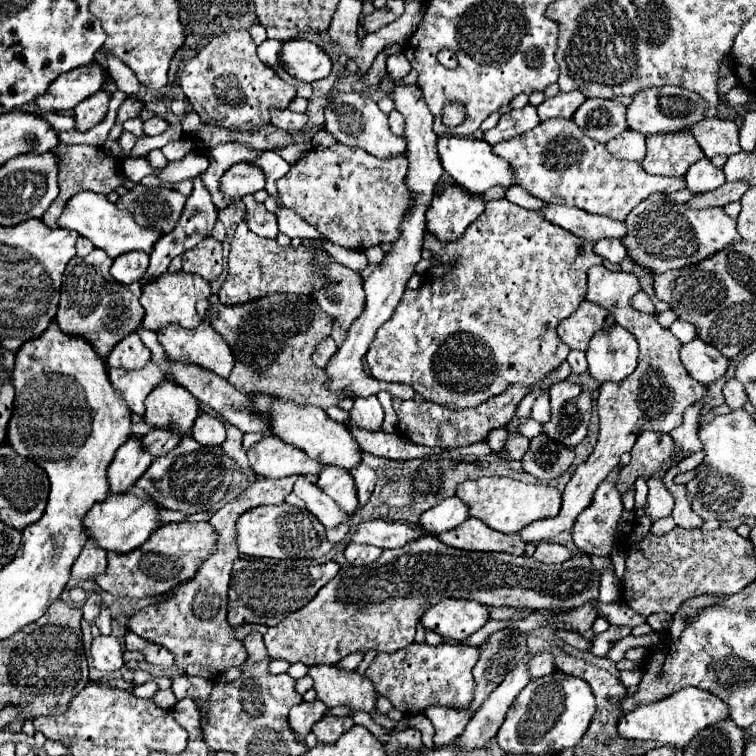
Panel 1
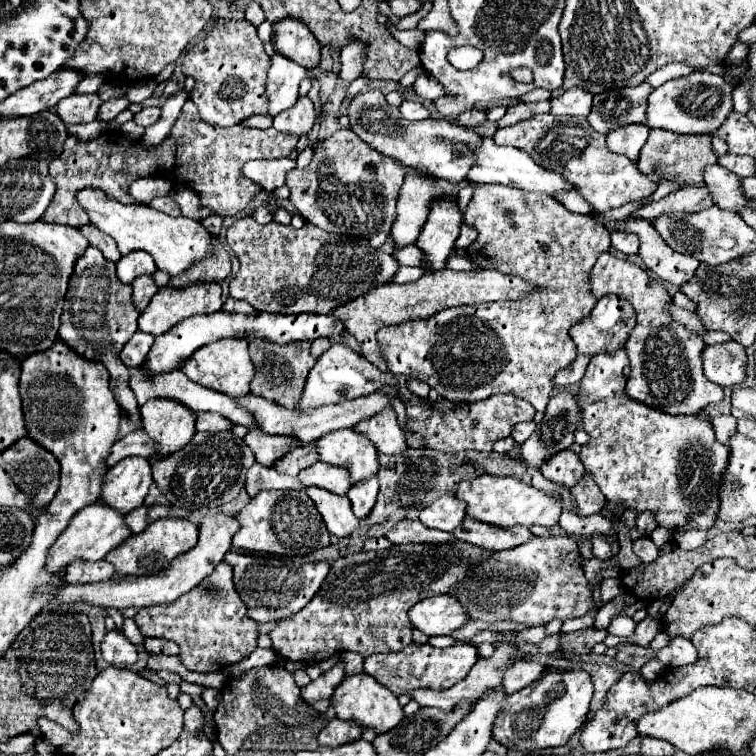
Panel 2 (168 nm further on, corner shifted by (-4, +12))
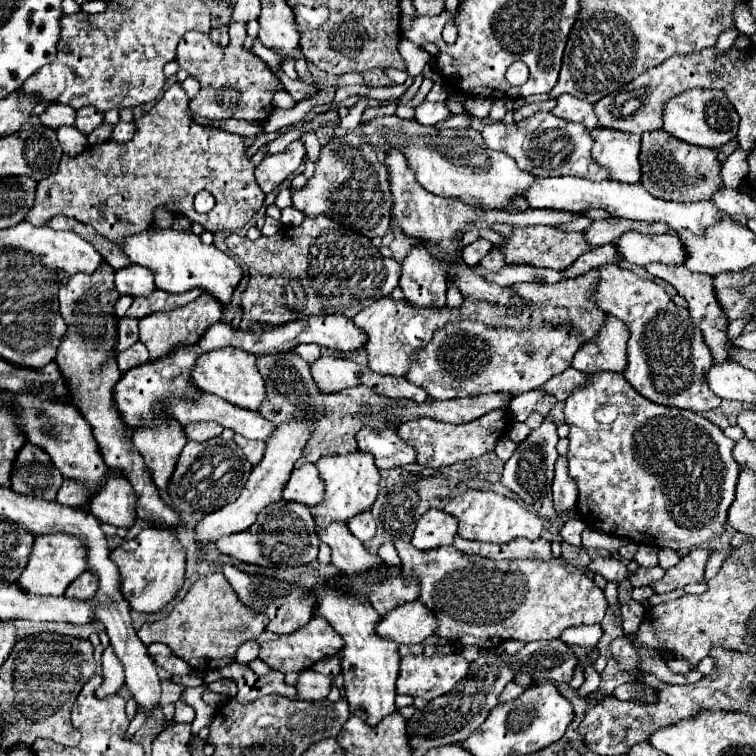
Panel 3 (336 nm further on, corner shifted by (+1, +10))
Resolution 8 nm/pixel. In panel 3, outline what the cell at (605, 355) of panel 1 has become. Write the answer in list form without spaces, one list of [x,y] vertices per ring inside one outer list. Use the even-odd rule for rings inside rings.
[[[598,372],[592,374],[590,380],[576,388],[566,404],[564,404],[564,418],[566,424],[570,426],[570,446],[568,446],[568,474],[570,478],[578,484],[578,502],[576,502],[576,512],[580,516],[580,520],[592,530],[602,530],[608,534],[614,534],[618,538],[636,542],[636,544],[652,544],[656,548],[670,548],[670,550],[690,550],[690,548],[698,548],[702,544],[712,542],[714,538],[718,538],[724,530],[726,530],[726,522],[728,522],[728,508],[734,502],[734,494],[736,494],[736,482],[738,482],[738,474],[740,468],[736,464],[736,460],[732,458],[732,448],[734,448],[734,440],[726,438],[724,432],[712,424],[710,420],[706,420],[702,414],[696,414],[692,410],[678,410],[678,408],[668,408],[662,404],[654,404],[648,398],[644,398],[642,394],[638,394],[630,382],[622,376],[622,374],[610,374],[610,372]]]

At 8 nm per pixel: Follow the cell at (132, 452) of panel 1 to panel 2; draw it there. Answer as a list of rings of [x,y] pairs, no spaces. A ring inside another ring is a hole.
[[[127,456],[109,468],[101,500],[111,504],[111,508],[119,508],[121,512],[131,512],[145,502],[151,482],[149,460]]]

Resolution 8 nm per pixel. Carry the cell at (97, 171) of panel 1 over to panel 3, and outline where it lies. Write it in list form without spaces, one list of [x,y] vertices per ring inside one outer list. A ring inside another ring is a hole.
[[[176,82],[164,92],[150,112],[136,120],[136,132],[130,142],[104,142],[100,146],[88,146],[80,156],[74,158],[64,154],[58,172],[38,182],[36,198],[30,212],[26,214],[26,222],[34,226],[46,226],[52,216],[66,214],[78,222],[94,226],[104,238],[122,244],[124,238],[140,234],[152,226],[156,208],[168,208],[168,212],[188,216],[192,222],[204,226],[210,232],[238,230],[252,222],[266,198],[254,180],[254,166],[250,164],[246,150],[248,148],[244,146],[242,136],[196,124],[188,114],[188,96],[182,90],[182,84]],[[200,190],[208,190],[216,198],[216,206],[210,214],[198,214],[192,206],[194,196]]]

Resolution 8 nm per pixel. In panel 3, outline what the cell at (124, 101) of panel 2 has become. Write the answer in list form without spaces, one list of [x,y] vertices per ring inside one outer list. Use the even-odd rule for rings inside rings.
[[[92,106],[76,110],[76,122],[74,128],[78,128],[84,136],[88,136],[94,128],[98,128],[104,120],[104,114],[98,114],[98,110],[94,110]]]

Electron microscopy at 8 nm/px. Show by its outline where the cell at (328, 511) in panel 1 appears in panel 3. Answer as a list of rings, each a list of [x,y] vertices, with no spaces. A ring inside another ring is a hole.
[[[342,522],[334,526],[326,526],[322,534],[318,534],[322,542],[326,542],[332,550],[332,564],[342,570],[346,576],[360,576],[372,570],[378,570],[384,562],[380,556],[370,554],[358,538],[354,538]]]

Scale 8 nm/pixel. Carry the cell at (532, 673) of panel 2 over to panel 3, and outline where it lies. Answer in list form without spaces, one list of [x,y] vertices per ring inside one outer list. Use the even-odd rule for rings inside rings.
[[[510,682],[510,684],[506,684],[506,688],[502,690],[502,694],[498,696],[498,702],[500,702],[500,704],[504,704],[504,702],[512,702],[512,700],[518,698],[518,694],[520,694],[522,690],[524,690],[524,688],[520,688],[516,682]]]

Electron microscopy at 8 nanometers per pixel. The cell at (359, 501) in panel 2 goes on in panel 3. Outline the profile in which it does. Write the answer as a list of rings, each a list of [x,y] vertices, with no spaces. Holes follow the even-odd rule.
[[[370,512],[366,514],[358,514],[358,518],[352,518],[348,522],[348,530],[360,540],[360,542],[368,542],[372,536],[374,536],[374,530],[376,530],[376,524],[374,524],[374,518]]]

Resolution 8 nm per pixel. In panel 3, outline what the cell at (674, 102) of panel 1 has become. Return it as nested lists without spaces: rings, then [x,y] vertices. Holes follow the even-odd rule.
[[[688,90],[686,94],[674,96],[674,100],[666,102],[664,130],[688,144],[716,150],[738,134],[738,114],[722,90]]]

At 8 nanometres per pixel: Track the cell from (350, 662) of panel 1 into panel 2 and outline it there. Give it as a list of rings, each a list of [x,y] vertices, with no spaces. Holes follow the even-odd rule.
[[[339,660],[329,672],[323,672],[317,680],[309,682],[307,686],[301,688],[301,698],[311,704],[315,700],[323,700],[323,698],[331,698],[335,686],[345,678],[345,668],[343,662]]]

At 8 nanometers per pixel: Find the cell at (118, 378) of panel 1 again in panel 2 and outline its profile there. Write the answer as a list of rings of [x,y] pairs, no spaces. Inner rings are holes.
[[[129,366],[129,388],[133,390],[133,394],[137,396],[137,404],[143,406],[149,398],[173,398],[177,402],[183,402],[185,406],[189,406],[189,410],[193,412],[217,412],[221,416],[227,416],[233,424],[243,424],[247,428],[255,428],[255,418],[251,420],[251,414],[237,406],[233,398],[229,398],[227,394],[221,394],[221,392],[215,392],[211,388],[203,388],[195,382],[191,382],[181,370],[171,370],[171,372],[159,372],[159,374],[153,374],[149,376],[147,374],[147,368],[145,366]]]

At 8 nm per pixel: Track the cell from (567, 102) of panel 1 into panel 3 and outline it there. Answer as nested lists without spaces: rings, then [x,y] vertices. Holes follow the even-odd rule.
[[[562,94],[558,98],[558,104],[556,108],[552,110],[554,116],[562,118],[562,120],[568,120],[568,122],[580,122],[584,124],[588,130],[596,128],[598,126],[598,118],[594,114],[594,106],[588,104],[588,102],[582,102],[570,94]]]

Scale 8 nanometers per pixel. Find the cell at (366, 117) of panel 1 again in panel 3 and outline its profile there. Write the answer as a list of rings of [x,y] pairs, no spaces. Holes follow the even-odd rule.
[[[398,116],[374,118],[360,126],[364,138],[378,150],[406,144],[406,158],[416,170],[418,182],[432,194],[444,198],[458,198],[468,206],[484,210],[504,210],[514,198],[524,198],[528,188],[536,182],[532,174],[518,168],[518,164],[496,150],[490,150],[478,130],[436,130],[422,126],[416,120],[402,120]]]

